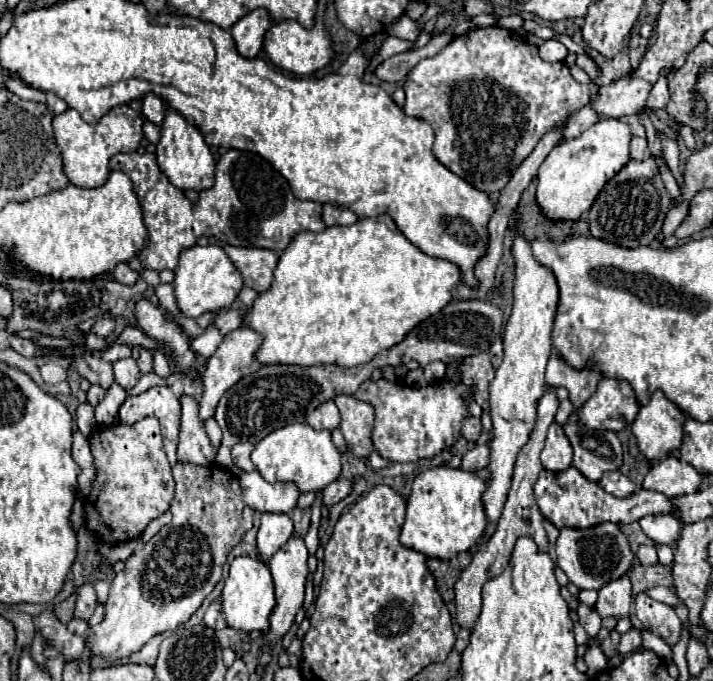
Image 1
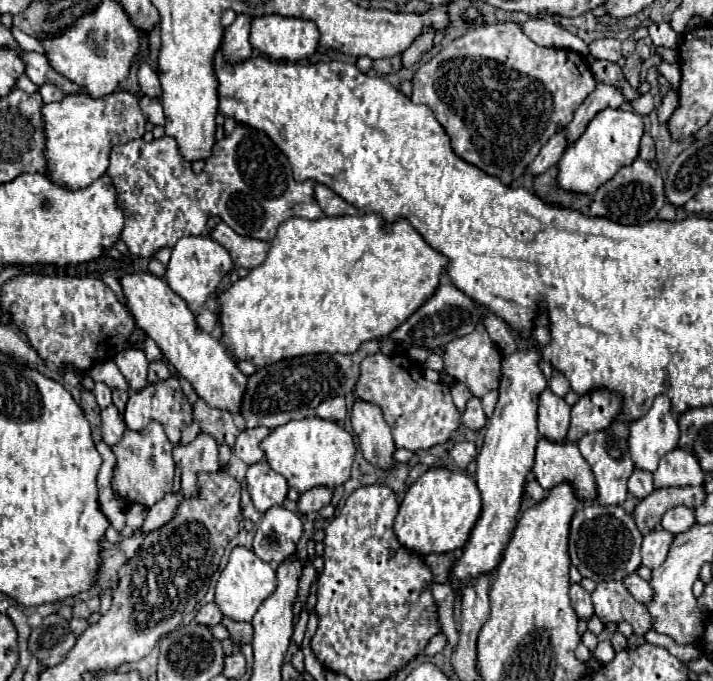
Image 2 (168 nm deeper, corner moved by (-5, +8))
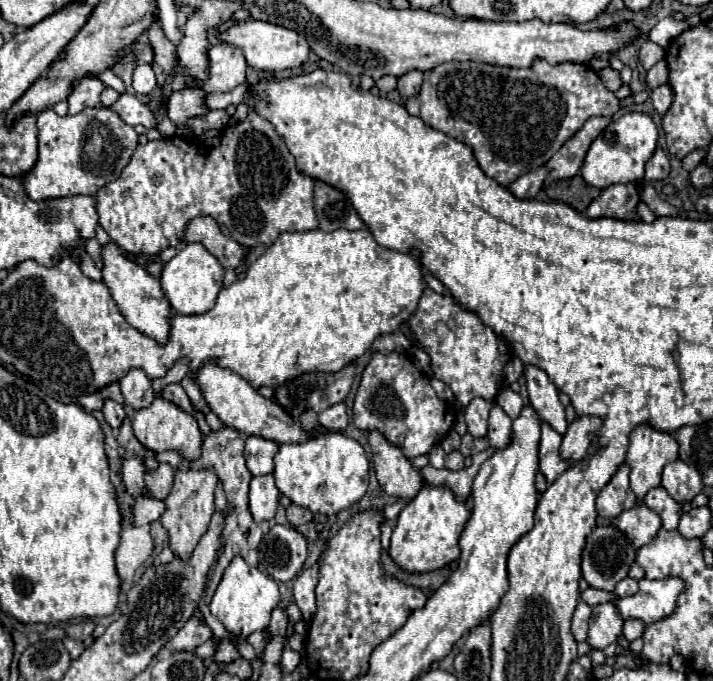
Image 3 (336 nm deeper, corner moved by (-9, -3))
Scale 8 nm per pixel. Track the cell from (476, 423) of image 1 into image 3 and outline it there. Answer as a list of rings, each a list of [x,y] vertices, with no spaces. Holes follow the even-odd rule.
[[[474,398],[468,406],[466,406],[466,424],[468,424],[468,432],[474,438],[484,438],[486,430],[488,430],[488,412],[490,412],[492,404],[482,400],[482,398]]]

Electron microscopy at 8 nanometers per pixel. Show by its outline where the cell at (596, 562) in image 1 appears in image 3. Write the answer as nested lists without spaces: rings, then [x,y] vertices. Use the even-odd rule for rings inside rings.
[[[598,524],[586,538],[582,552],[582,576],[592,588],[614,592],[616,584],[628,576],[630,566],[636,562],[636,552],[634,544],[614,524]]]

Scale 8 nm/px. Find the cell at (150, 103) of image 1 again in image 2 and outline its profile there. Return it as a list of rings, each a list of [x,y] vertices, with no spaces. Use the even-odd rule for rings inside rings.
[[[142,61],[142,63],[140,63],[140,69],[138,69],[138,85],[140,85],[142,93],[148,95],[148,97],[160,97],[160,93],[162,93],[162,91],[160,91],[158,75],[156,75],[156,71],[152,69],[152,65],[146,63],[146,61]]]

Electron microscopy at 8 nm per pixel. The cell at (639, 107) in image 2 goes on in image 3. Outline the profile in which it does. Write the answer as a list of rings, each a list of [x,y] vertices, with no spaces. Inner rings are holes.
[[[534,60],[528,68],[504,68],[482,62],[446,62],[424,76],[420,118],[472,148],[482,172],[500,186],[510,186],[532,168],[548,164],[560,146],[590,116],[614,116],[622,100],[606,90],[586,64],[548,64]]]

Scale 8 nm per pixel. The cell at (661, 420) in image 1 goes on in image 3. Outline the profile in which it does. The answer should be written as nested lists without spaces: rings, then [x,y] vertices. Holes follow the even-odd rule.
[[[640,424],[632,430],[626,462],[632,468],[630,488],[638,500],[650,488],[660,486],[662,468],[672,460],[678,460],[678,444],[672,434],[656,430],[650,424]]]

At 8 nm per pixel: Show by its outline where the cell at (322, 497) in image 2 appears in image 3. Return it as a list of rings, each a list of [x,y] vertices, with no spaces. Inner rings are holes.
[[[290,504],[290,506],[286,508],[286,516],[288,516],[288,522],[290,522],[292,526],[302,526],[302,524],[308,524],[308,522],[314,520],[314,514],[312,514],[308,508],[296,506],[296,504]]]

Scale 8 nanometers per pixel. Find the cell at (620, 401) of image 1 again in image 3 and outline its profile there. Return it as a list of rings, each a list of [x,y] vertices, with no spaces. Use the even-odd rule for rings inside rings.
[[[578,416],[566,430],[560,456],[568,462],[580,462],[584,460],[588,446],[592,438],[598,436],[598,430],[602,428],[602,418],[598,416]]]

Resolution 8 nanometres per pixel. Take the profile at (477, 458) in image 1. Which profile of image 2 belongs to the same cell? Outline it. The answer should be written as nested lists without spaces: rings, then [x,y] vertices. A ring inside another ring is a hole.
[[[468,441],[456,443],[452,449],[448,449],[448,457],[452,457],[454,465],[458,465],[460,469],[464,469],[464,467],[472,461],[472,457],[474,457],[476,453],[478,453],[476,445],[474,445],[474,443],[468,443]]]

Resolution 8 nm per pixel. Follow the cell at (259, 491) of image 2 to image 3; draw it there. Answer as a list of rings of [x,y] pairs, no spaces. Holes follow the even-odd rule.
[[[254,476],[250,482],[250,512],[256,522],[272,520],[280,504],[280,492],[274,484],[274,476]]]

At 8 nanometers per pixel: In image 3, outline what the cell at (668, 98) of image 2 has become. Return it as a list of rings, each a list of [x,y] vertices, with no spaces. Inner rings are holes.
[[[664,84],[664,86],[654,88],[650,98],[652,98],[652,104],[654,104],[656,112],[658,112],[660,116],[666,116],[668,110],[670,110],[670,106],[672,106],[672,90],[670,90],[670,86]]]

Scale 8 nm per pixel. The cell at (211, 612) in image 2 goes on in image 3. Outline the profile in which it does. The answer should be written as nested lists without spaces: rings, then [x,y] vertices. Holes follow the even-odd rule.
[[[192,616],[184,624],[184,628],[166,644],[166,648],[174,648],[174,650],[194,650],[194,648],[198,648],[200,644],[204,644],[210,638],[212,638],[210,626],[204,620]]]

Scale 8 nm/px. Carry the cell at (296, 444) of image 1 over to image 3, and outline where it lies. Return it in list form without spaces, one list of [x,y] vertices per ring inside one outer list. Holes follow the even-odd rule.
[[[326,432],[306,442],[282,444],[274,456],[274,478],[280,494],[316,514],[338,514],[358,502],[368,490],[368,458],[364,448],[342,434]]]

